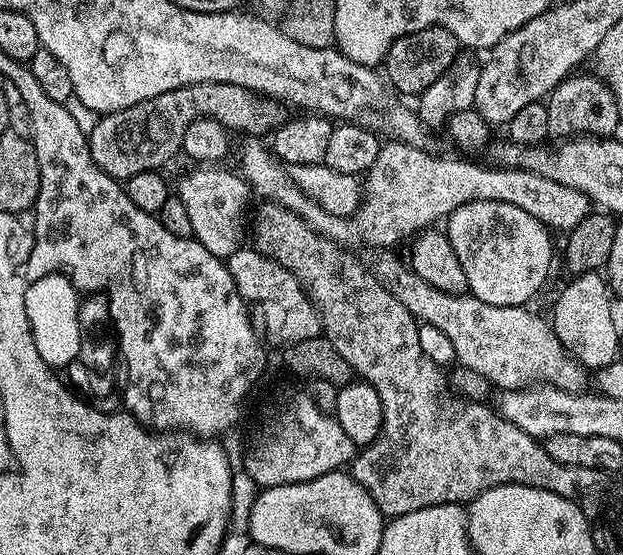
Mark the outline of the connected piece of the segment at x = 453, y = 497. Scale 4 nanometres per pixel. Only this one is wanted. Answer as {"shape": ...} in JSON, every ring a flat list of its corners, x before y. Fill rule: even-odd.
{"shape":[[261,203,257,209,257,214,251,217,251,233,253,229,253,241,258,253,262,257,269,257,270,260,276,261,278,265,282,265,290,275,298,283,298,286,307,294,310,301,313,302,314,309,317,310,317,316,321,318,321,327,325,340,331,342,335,347,335,351,339,351,339,355,343,355,343,359,354,371,354,374,367,385,373,385,375,391,381,400,381,430,375,438,372,445,364,446,358,452,357,456,351,462,351,470,353,469,353,477,358,486,371,498,374,505,382,514,386,513,386,518,392,519,402,517,411,511,419,511,427,507,435,507,436,505,463,505,475,500,475,498,483,491,494,489,495,487,503,487,504,485,526,485,527,487,539,487,543,491,551,491,555,495,563,495,574,499,580,498,581,489,584,491,592,491,602,484,602,470,588,469,587,467,567,467,563,463,555,463,555,459,551,459,551,455,547,455,544,444,538,438,527,435,527,431,523,431,515,423,505,420,500,412,488,409,488,404,479,401,467,401,460,396,441,397,441,373,442,366,431,363,431,359,427,359,423,355,423,349,419,347,419,324,416,317,411,315,411,311,407,311,407,307,403,307,403,303,399,303,399,299,395,299,395,295,389,290,389,286,381,280,380,276,368,273,351,254,338,242,333,241,330,237,319,235,311,228,310,225,302,217,297,217,290,209,285,209,282,205,274,205,272,203]]}

